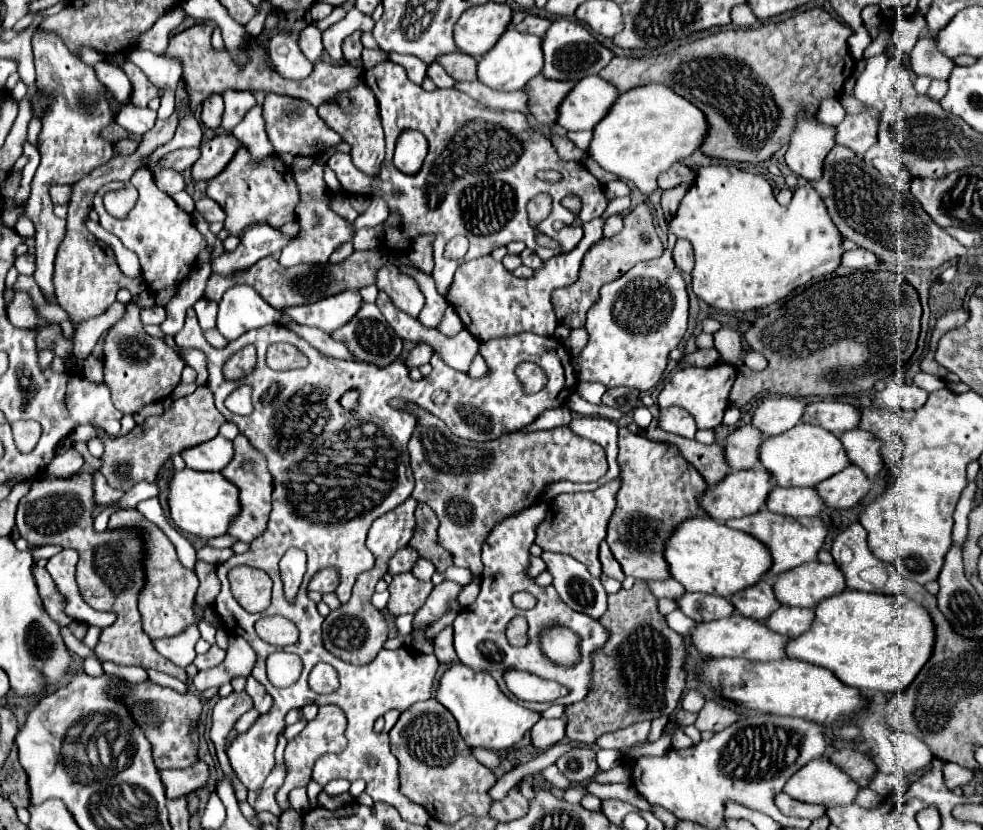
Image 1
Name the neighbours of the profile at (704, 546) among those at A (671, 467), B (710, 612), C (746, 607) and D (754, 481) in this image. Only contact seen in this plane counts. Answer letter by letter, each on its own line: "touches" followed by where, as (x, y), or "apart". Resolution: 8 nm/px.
A: touches (670, 535)
B: touches (708, 594)
C: touches (746, 587)
D: touches (713, 518)

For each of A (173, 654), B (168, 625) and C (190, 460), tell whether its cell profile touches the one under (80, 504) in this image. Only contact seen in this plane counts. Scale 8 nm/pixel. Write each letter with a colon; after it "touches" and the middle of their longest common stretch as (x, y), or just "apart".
A: touches (165, 656)
B: touches (141, 588)
C: apart

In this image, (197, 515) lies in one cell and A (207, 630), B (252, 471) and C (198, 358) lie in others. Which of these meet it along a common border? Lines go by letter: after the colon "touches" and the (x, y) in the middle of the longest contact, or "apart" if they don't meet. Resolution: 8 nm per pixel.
A: apart
B: touches (237, 498)
C: apart

